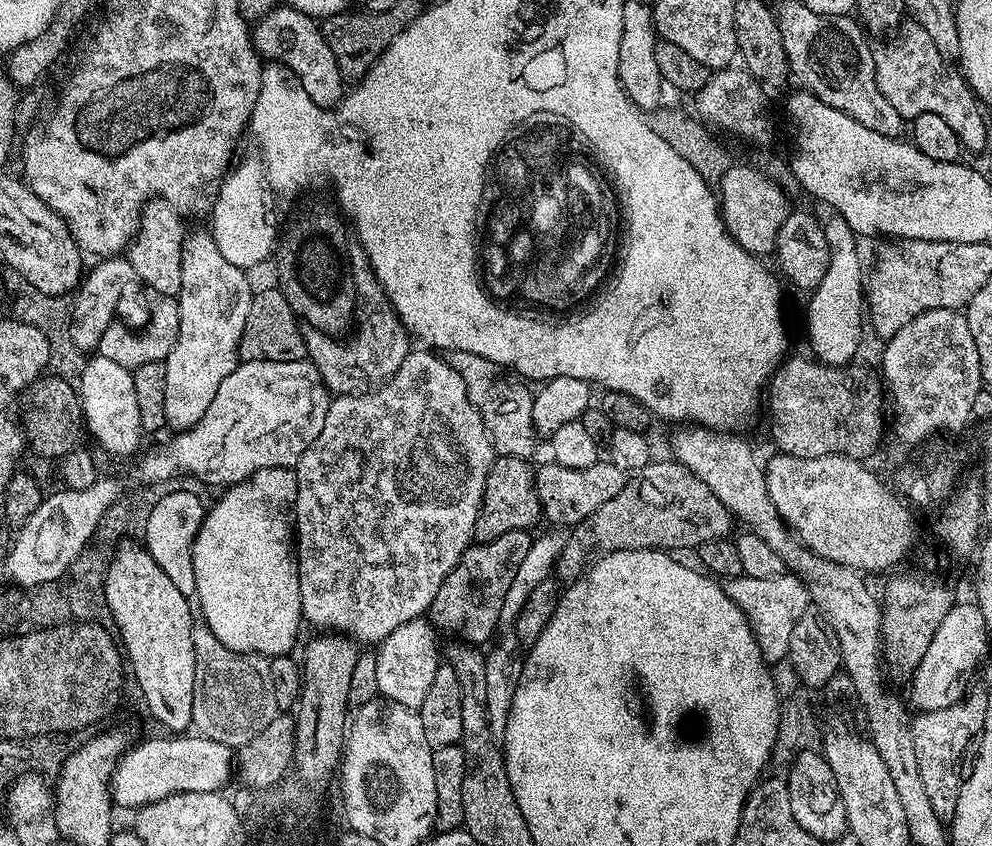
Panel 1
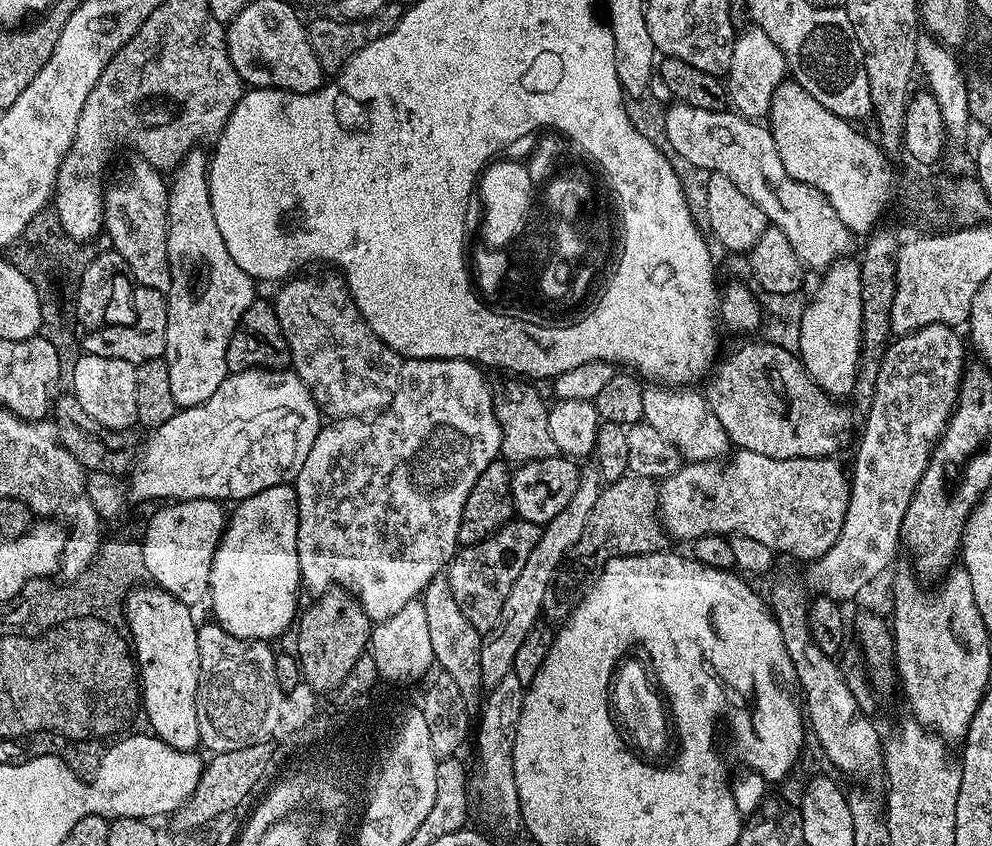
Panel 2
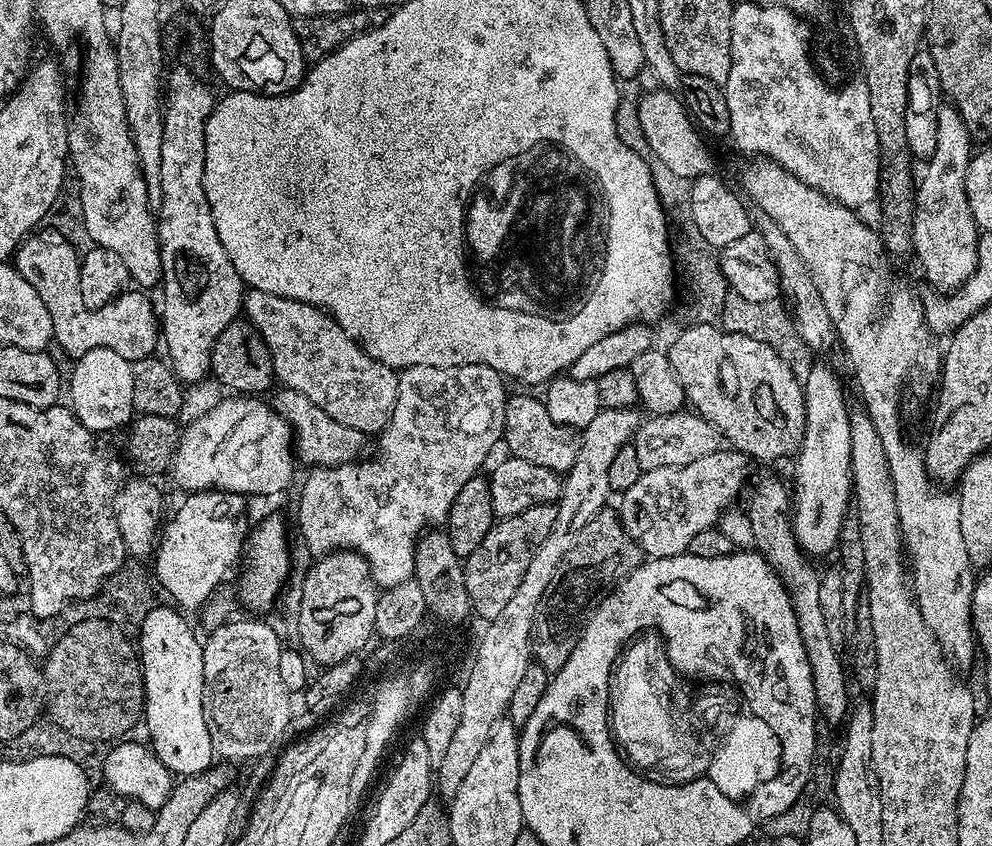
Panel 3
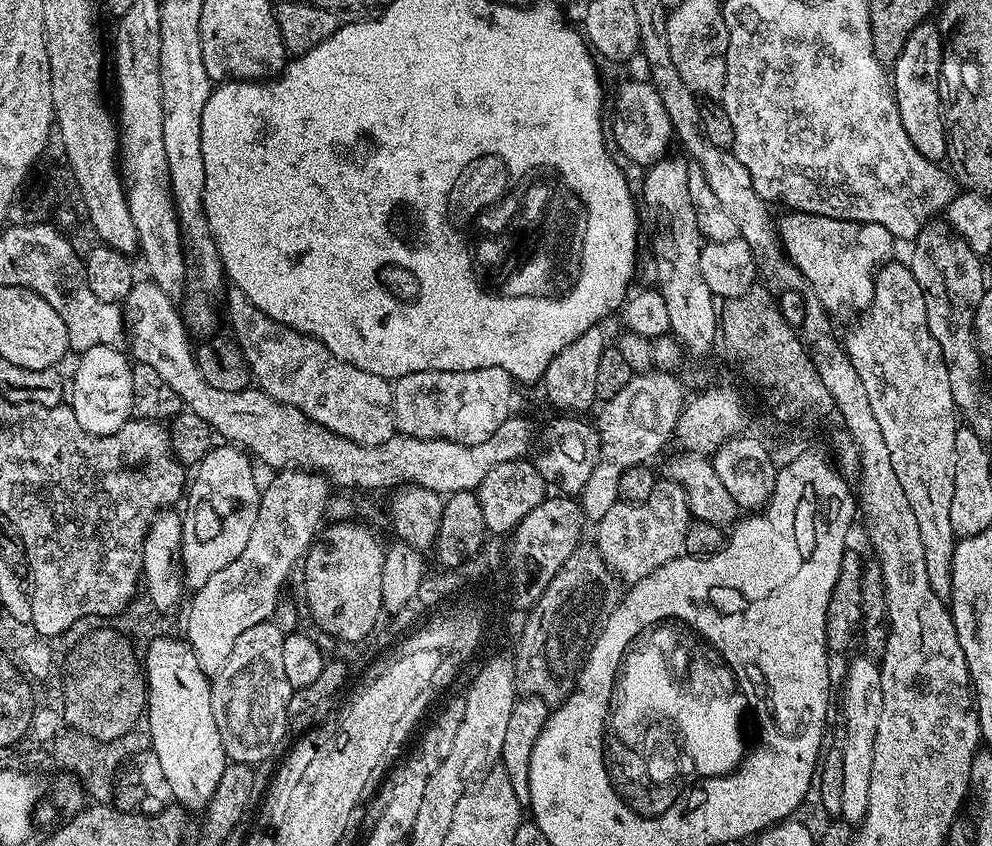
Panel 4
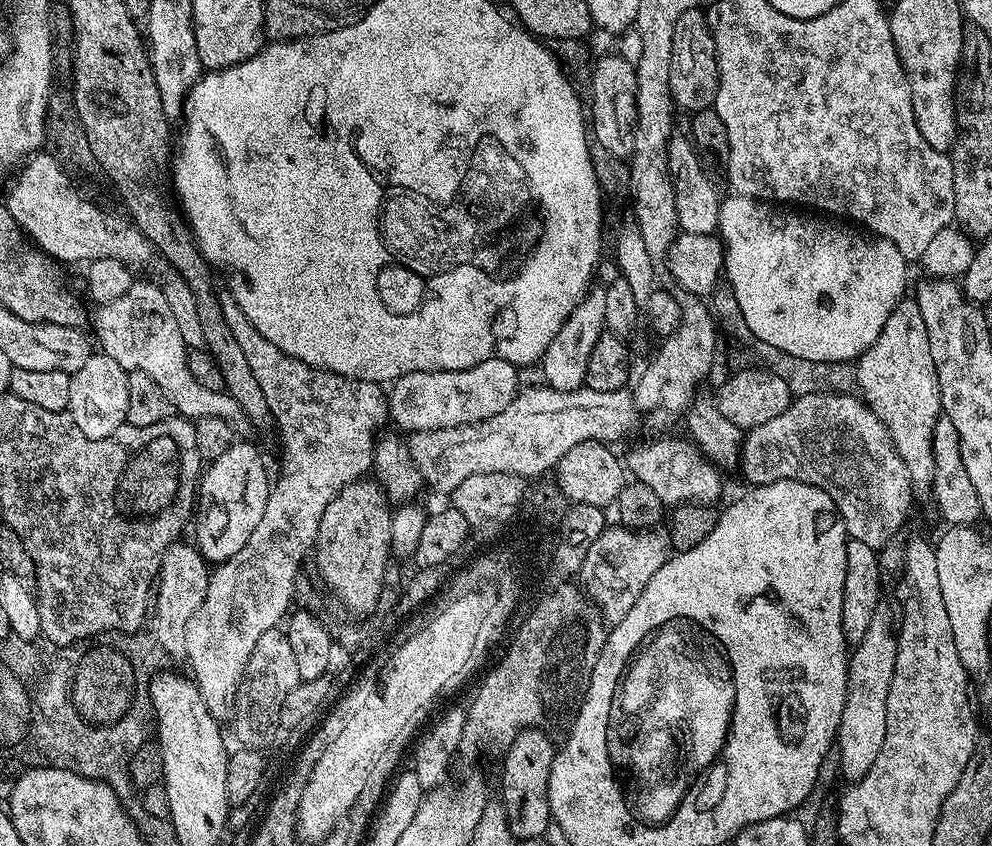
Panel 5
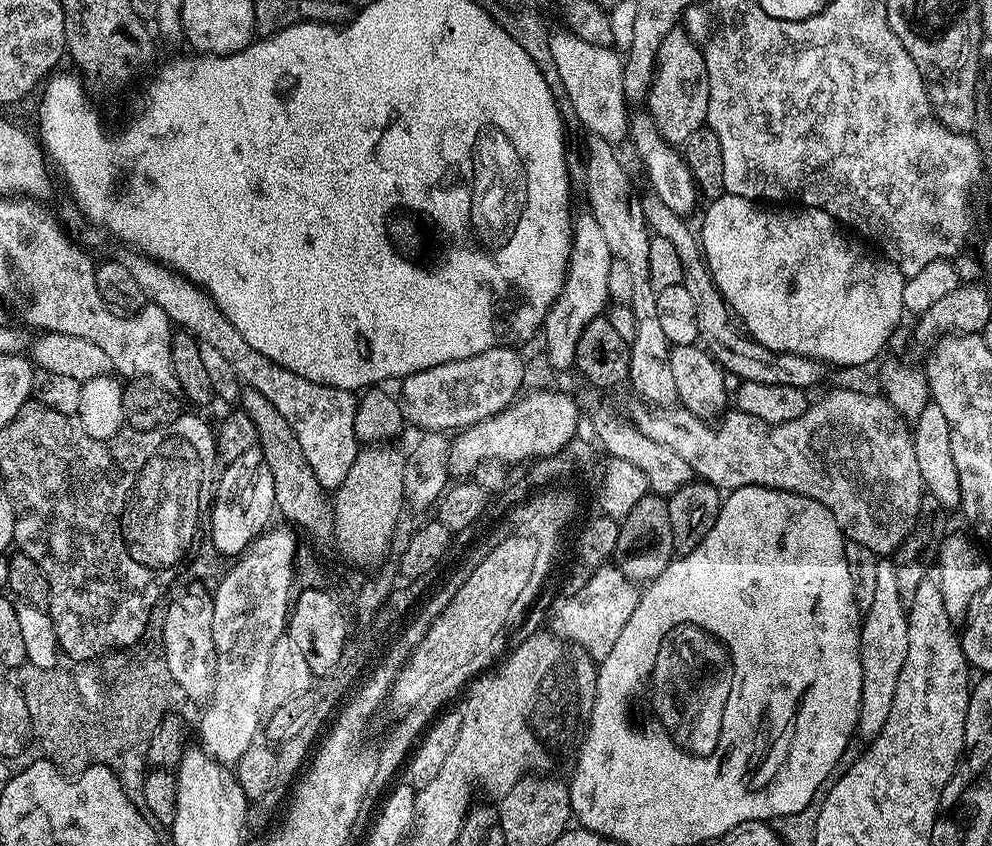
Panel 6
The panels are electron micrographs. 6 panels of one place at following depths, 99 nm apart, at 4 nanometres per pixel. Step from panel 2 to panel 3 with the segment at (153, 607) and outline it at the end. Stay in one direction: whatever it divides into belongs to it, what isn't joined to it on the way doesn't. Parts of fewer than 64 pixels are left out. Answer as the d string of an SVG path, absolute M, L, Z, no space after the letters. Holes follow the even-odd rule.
M155 606L144 628L144 656L148 669L148 706L142 720L148 723L150 748L156 757L177 777L196 776L213 767L214 753L210 742L210 730L206 730L206 718L202 714L204 701L204 646L201 637L196 637L188 620L175 607Z

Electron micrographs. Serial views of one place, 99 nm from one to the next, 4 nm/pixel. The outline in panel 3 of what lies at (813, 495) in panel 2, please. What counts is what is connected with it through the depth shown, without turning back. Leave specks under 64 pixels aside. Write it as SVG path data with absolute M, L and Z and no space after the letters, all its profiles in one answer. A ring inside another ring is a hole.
M717 450L706 454L706 458L697 458L681 468L659 468L649 472L641 471L638 482L630 486L619 497L618 515L628 537L644 551L648 558L680 558L687 553L690 538L698 530L717 527L720 513L737 503L736 495L745 487L744 479L748 476L750 460L742 453L733 450Z

